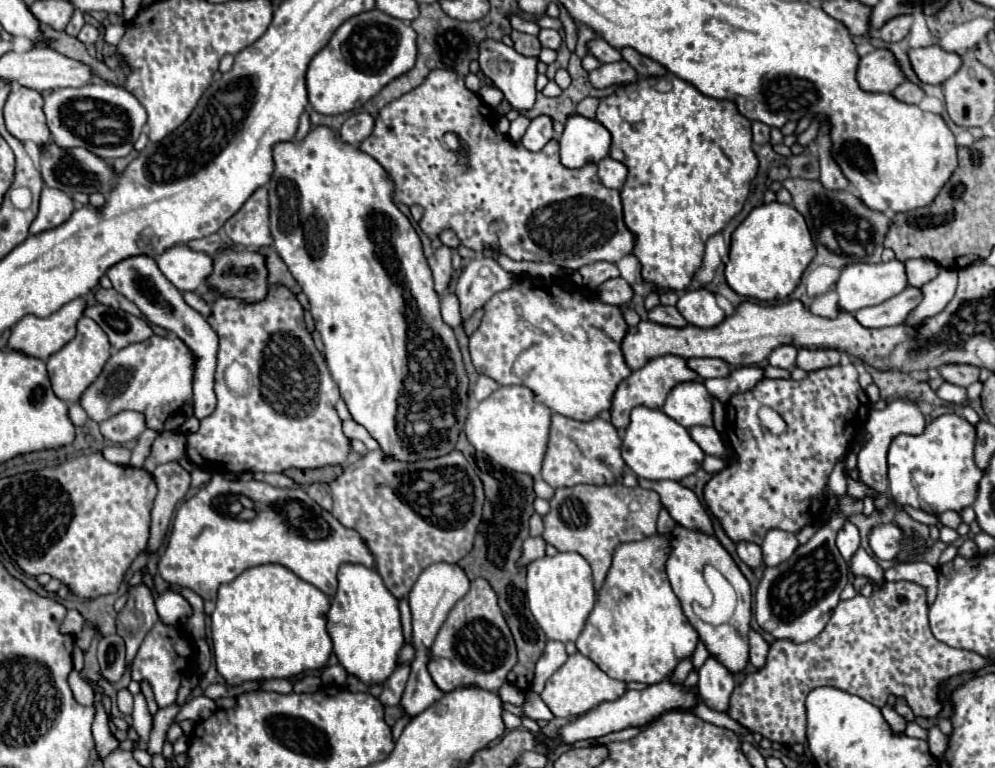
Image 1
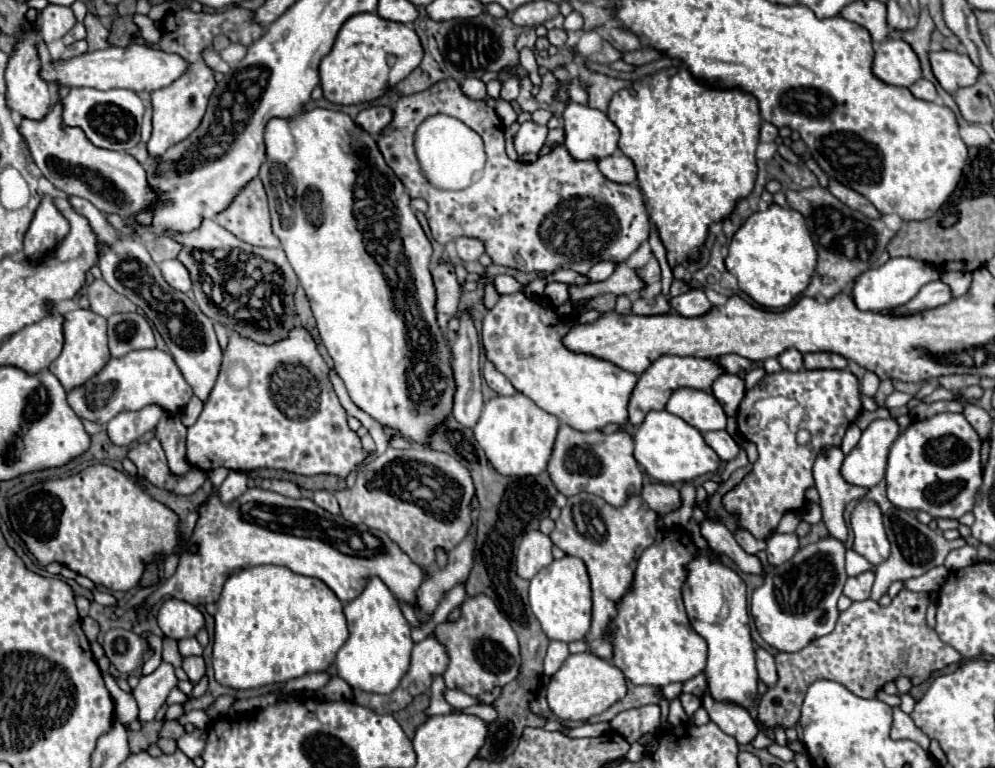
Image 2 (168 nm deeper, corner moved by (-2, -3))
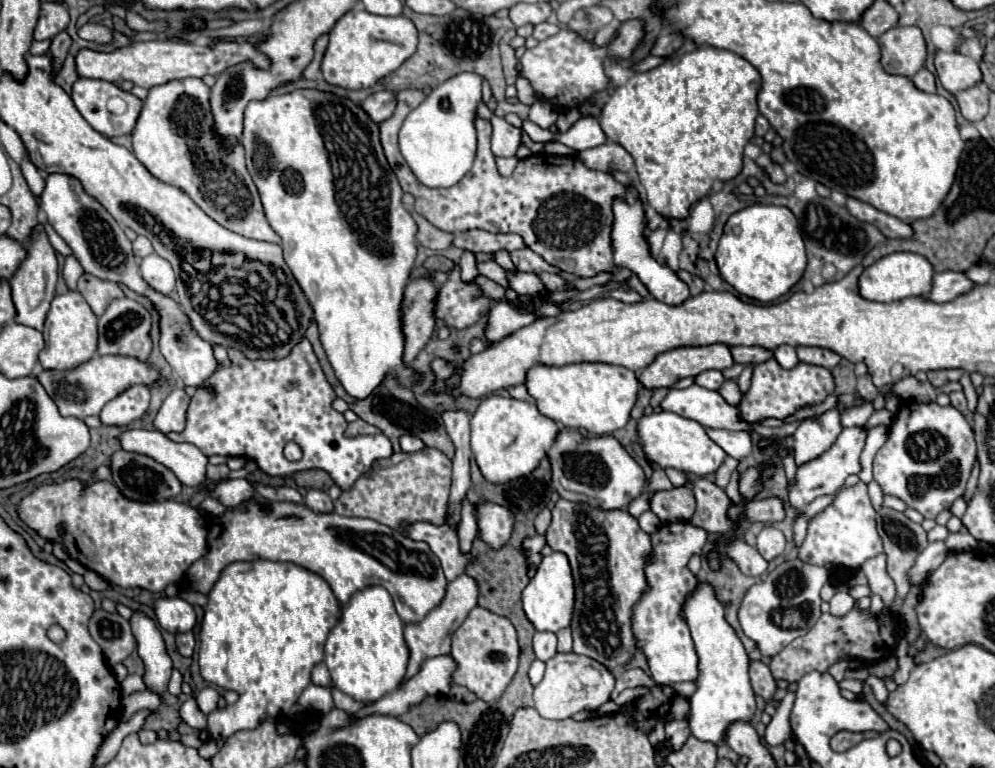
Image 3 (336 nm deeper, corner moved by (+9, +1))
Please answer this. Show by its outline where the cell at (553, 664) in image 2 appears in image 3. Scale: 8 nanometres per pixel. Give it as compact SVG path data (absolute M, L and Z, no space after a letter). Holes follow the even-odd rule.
M537 631L537 633L533 635L533 651L535 651L537 659L549 661L549 659L557 653L555 647L557 647L557 637L555 637L555 633L541 633L541 631Z

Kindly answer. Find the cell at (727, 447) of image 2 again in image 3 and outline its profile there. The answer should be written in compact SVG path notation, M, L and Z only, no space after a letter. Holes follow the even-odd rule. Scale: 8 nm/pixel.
M705 429L709 439L717 443L729 457L743 459L751 453L753 441L751 435L745 431L727 431L727 429Z

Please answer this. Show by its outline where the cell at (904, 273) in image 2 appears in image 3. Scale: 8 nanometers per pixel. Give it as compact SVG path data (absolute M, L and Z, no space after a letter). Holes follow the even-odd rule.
M891 253L863 269L859 277L859 293L869 301L891 303L905 297L925 295L929 291L931 279L933 279L933 267L925 257L917 253Z

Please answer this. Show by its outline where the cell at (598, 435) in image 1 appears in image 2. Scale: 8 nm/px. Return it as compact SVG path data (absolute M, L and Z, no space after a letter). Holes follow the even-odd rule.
M560 425L558 429L554 451L548 463L548 473L562 495L572 497L586 491L602 497L614 507L624 505L624 501L628 501L628 497L632 495L640 495L644 481L642 469L634 459L634 441L626 431L616 431L610 435L604 435L600 431L582 433L568 425Z

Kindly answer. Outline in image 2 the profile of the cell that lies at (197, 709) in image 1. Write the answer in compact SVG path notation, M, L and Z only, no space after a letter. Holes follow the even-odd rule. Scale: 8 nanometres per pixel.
M258 565L234 573L224 583L216 607L214 677L235 690L326 671L348 639L342 601L320 579L292 573L288 567Z

